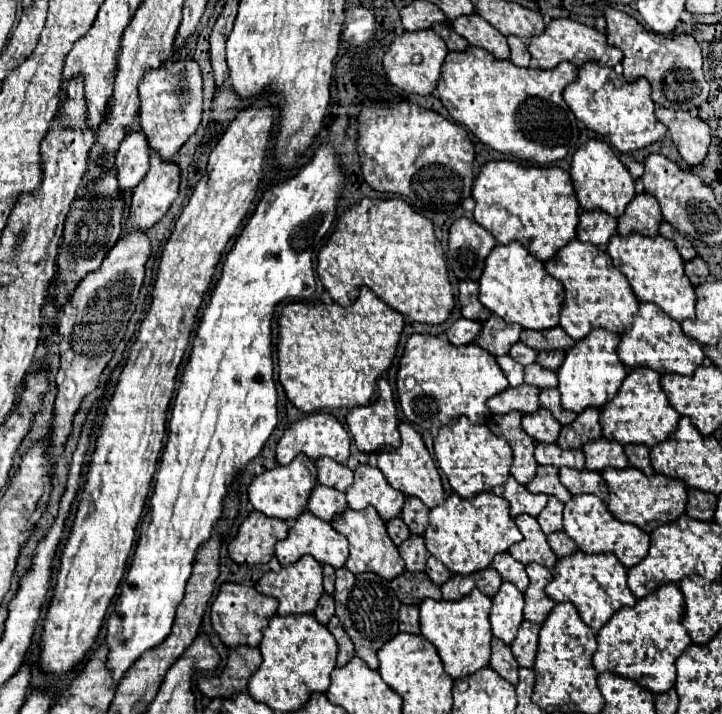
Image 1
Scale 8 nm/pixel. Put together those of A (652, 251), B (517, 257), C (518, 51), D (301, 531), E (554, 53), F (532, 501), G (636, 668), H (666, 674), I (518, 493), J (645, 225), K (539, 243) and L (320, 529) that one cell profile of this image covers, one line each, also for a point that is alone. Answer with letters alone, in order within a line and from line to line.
A
B
C
D L
E
F I
G H
J
K

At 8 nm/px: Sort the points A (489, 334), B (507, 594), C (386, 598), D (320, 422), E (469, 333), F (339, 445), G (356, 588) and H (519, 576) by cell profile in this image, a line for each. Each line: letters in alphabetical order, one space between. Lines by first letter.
A
B
C G
D F
E
H

